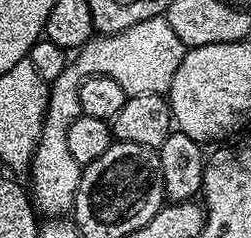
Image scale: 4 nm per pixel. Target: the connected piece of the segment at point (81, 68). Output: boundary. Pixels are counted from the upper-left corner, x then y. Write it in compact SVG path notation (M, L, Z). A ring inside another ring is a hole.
M162 16L139 20L139 24L131 24L131 28L123 28L123 32L118 34L94 36L76 51L69 65L63 68L59 80L50 85L49 107L43 120L41 138L37 142L33 161L27 171L33 205L46 219L57 220L68 215L73 209L75 192L79 188L83 168L73 159L71 151L67 148L67 128L71 128L71 124L75 124L75 120L82 113L79 108L81 81L102 74L117 78L119 84L123 84L123 88L131 96L168 95L171 80L175 80L175 71L179 68L186 49L179 36L175 36L171 24L167 24L167 20Z

